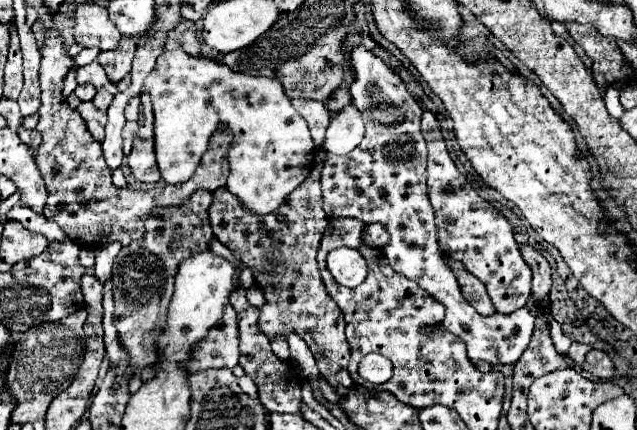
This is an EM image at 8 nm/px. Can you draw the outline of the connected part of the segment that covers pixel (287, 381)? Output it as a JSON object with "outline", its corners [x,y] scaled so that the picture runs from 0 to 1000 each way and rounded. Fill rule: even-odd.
{"outline":[[[381,667],[366,677],[359,705],[369,714],[372,747],[375,747],[375,788],[378,788],[378,802],[375,802],[378,807],[378,835],[375,835],[375,849],[400,886],[400,895],[407,905],[407,933],[425,960],[473,960],[473,942],[476,942],[476,928],[473,928],[473,877],[466,877],[466,863],[460,858],[460,849],[454,840],[438,835],[425,816],[422,788],[407,765],[407,751],[403,751],[407,747],[407,719],[397,714],[388,700]]]}

